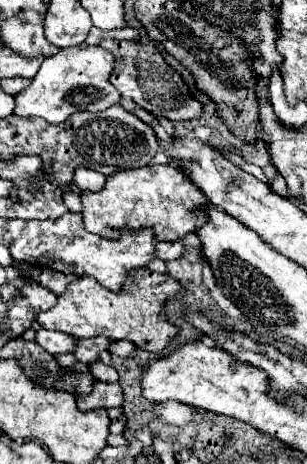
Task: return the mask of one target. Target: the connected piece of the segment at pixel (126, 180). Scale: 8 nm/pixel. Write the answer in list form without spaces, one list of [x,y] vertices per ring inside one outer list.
[[[167,163],[167,165],[147,165],[147,167],[139,167],[133,171],[119,171],[117,175],[109,175],[107,183],[101,191],[91,193],[91,191],[83,191],[81,195],[83,199],[83,221],[85,221],[85,229],[91,233],[97,233],[105,239],[119,239],[121,237],[121,229],[129,229],[129,231],[139,231],[139,229],[153,229],[157,235],[157,241],[179,241],[183,239],[187,233],[197,231],[201,225],[207,223],[207,199],[205,195],[199,191],[199,187],[185,175],[185,171],[181,167],[177,167],[175,163]]]

